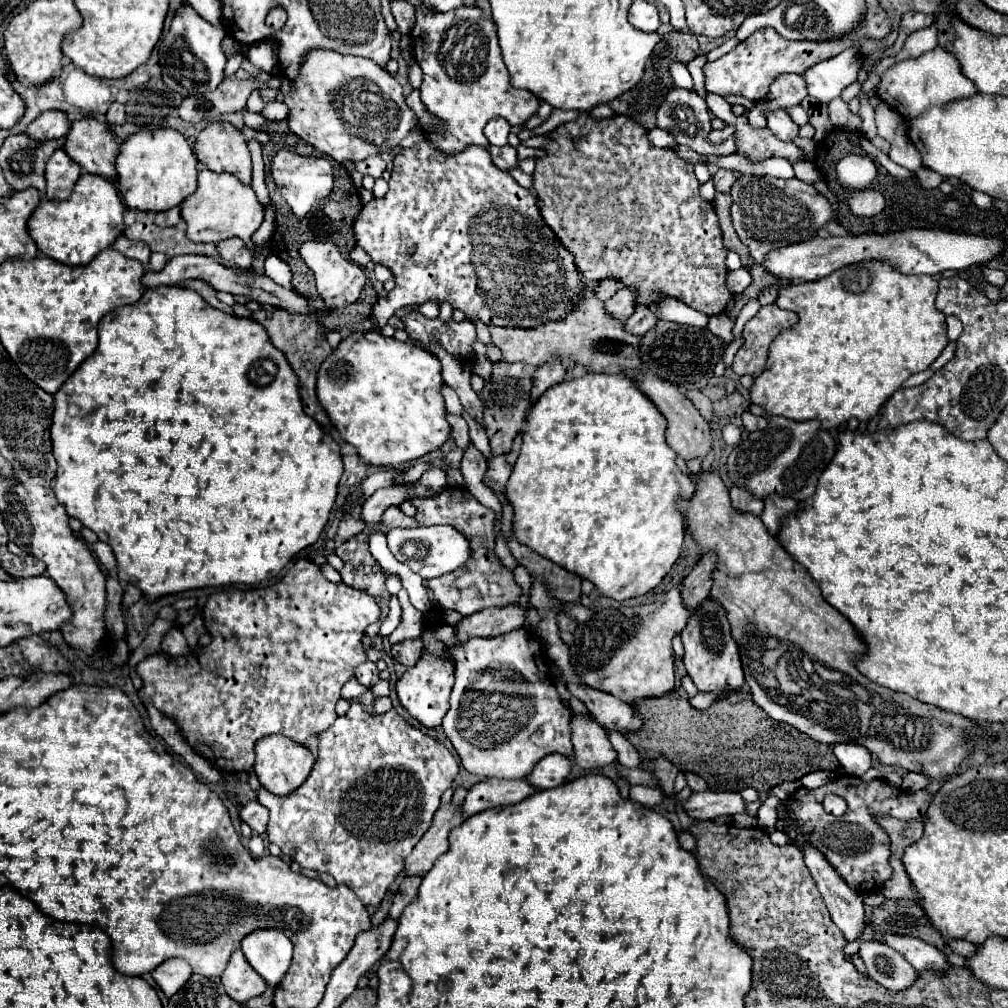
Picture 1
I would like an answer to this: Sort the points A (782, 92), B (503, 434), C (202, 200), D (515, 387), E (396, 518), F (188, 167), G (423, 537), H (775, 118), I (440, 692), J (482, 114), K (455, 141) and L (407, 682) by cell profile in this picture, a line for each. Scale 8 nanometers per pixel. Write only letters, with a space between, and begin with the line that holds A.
A
B D
C
E
F
G
H
I L
J K

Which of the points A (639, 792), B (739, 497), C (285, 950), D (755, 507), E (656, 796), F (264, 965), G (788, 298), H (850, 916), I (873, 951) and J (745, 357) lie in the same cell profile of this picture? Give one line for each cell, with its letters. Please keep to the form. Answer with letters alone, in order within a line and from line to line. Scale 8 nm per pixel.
A E
B D
C F
G
H
I
J

